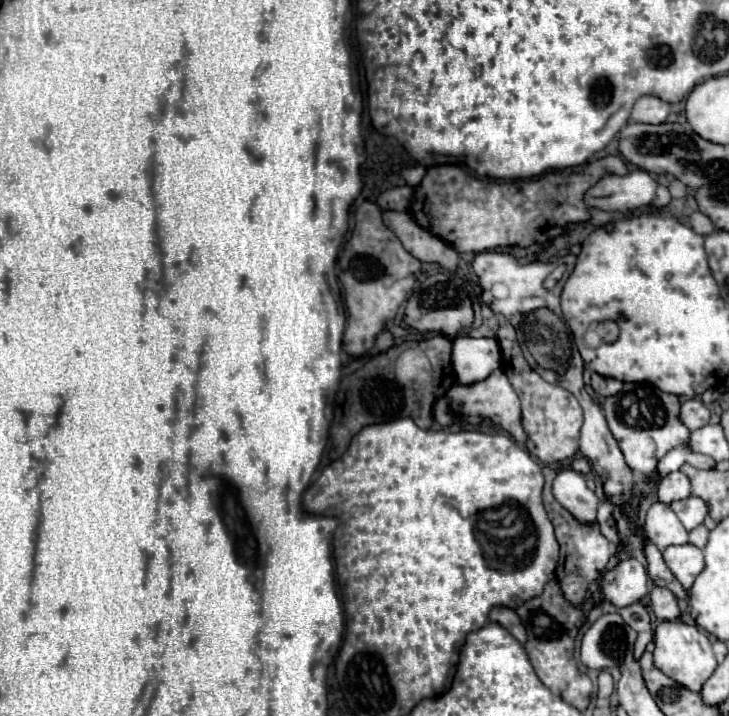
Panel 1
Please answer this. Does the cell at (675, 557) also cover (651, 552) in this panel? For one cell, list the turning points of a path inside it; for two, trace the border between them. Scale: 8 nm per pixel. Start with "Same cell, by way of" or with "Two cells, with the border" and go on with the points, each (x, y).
Two cells, with the border (663, 551), (663, 557), (668, 568), (678, 579), (678, 582), (689, 591)

